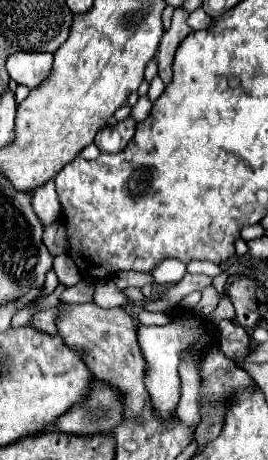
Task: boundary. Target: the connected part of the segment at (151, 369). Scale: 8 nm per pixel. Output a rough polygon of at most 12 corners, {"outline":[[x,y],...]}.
{"outline":[[172,320],[140,326],[152,406],[172,428],[180,398],[180,352],[202,330]]}

